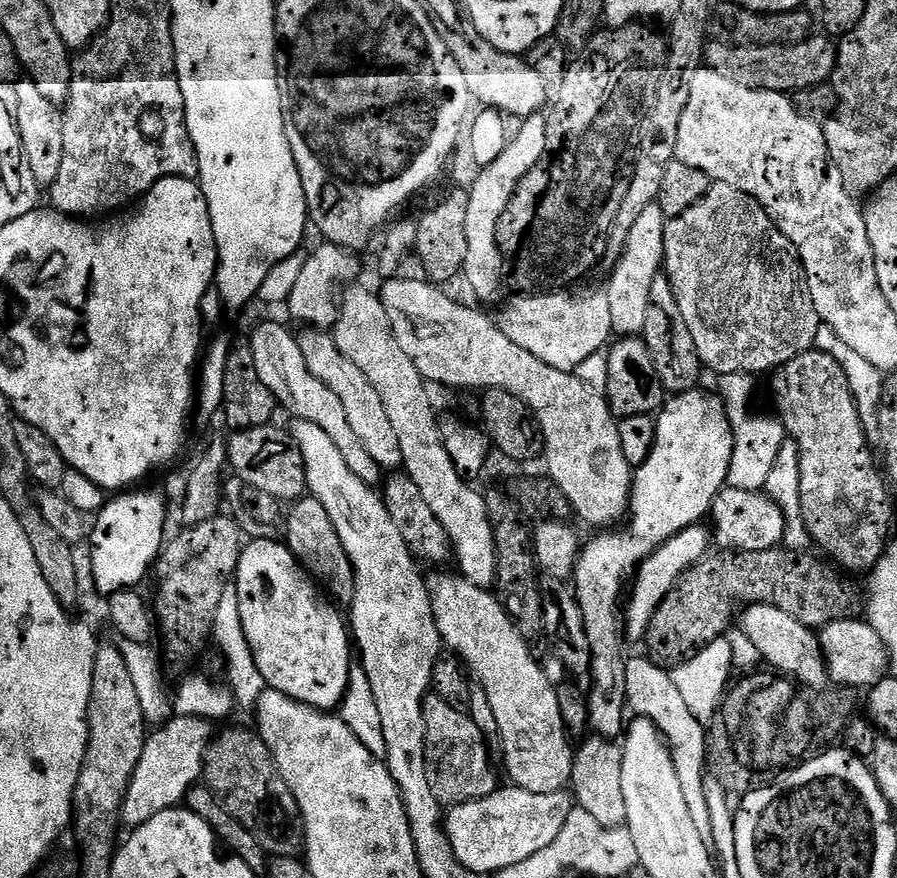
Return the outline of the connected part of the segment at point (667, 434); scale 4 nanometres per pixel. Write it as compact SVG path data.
M695 387L689 392L675 393L655 417L654 446L646 462L635 469L631 483L630 515L626 523L628 522L628 532L632 536L615 536L612 530L601 531L601 536L594 537L589 544L587 541L581 547L577 558L574 593L577 606L581 608L582 622L592 651L590 680L600 688L623 690L626 686L625 621L622 619L620 595L623 592L623 596L625 595L626 585L633 579L636 569L649 554L674 538L674 534L689 528L691 524L701 523L711 513L716 495L727 485L727 471L730 470L731 454L734 453L734 434L731 432L726 404L710 393L700 391L699 387Z

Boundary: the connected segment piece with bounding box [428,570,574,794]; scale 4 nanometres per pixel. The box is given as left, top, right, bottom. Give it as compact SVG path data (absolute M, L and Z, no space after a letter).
M436 570L432 578L429 577L428 585L431 593L431 610L434 614L435 624L438 626L440 639L445 644L445 647L452 651L455 655L460 657L461 661L465 664L465 667L471 672L471 675L478 679L478 681L484 686L486 695L489 699L489 703L494 713L493 725L498 728L500 734L500 740L502 742L502 748L504 750L504 760L508 768L508 774L512 778L511 783L520 789L530 791L530 794L554 794L555 792L565 791L571 785L572 782L572 766L574 755L574 744L568 735L568 730L564 725L562 713L558 711L558 694L556 692L557 687L555 683L552 684L547 674L542 672L539 665L541 663L533 656L530 650L529 641L523 638L518 632L515 621L510 617L509 613L505 610L500 603L497 595L494 595L489 589L480 588L474 586L472 582L461 576L458 572L444 572L448 570Z

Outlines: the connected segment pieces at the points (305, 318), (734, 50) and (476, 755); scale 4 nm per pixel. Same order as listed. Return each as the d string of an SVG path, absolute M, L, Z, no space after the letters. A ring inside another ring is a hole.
M324 242L321 245L321 248L311 249L306 266L302 266L302 275L294 290L290 290L286 309L294 319L301 320L301 325L317 330L332 330L335 329L338 315L338 296L335 296L335 292L339 293L355 281L352 279L360 272L360 260L355 251L341 248L338 244Z
M813 34L806 42L798 42L798 46L730 46L712 40L704 51L703 63L729 82L746 86L746 90L795 94L810 86L829 83L836 55L837 45L824 34Z
M436 693L424 697L425 756L423 772L429 788L441 805L453 806L482 799L497 789L488 746L477 721L468 713L455 710Z

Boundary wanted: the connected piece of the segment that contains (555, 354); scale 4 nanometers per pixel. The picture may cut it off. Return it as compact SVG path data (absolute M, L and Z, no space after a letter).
M558 290L544 295L513 295L513 300L500 313L495 313L496 326L506 338L510 338L510 342L514 342L514 346L530 350L530 354L548 366L566 372L575 371L588 356L605 349L614 331L604 290L582 292L578 298L573 298L570 293Z

